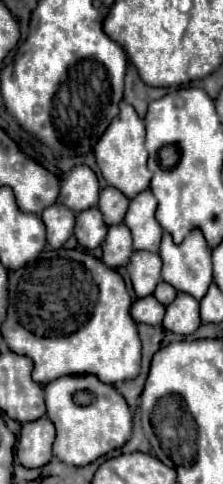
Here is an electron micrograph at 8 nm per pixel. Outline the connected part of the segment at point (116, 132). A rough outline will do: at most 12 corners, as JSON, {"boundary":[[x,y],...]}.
{"boundary":[[133,106],[95,146],[109,186],[129,200],[149,188],[143,120]]}

